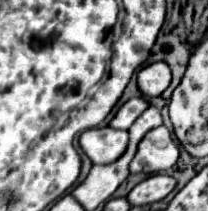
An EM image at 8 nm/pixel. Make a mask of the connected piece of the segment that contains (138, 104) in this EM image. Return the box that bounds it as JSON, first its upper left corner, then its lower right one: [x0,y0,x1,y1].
[110,98,150,130]

